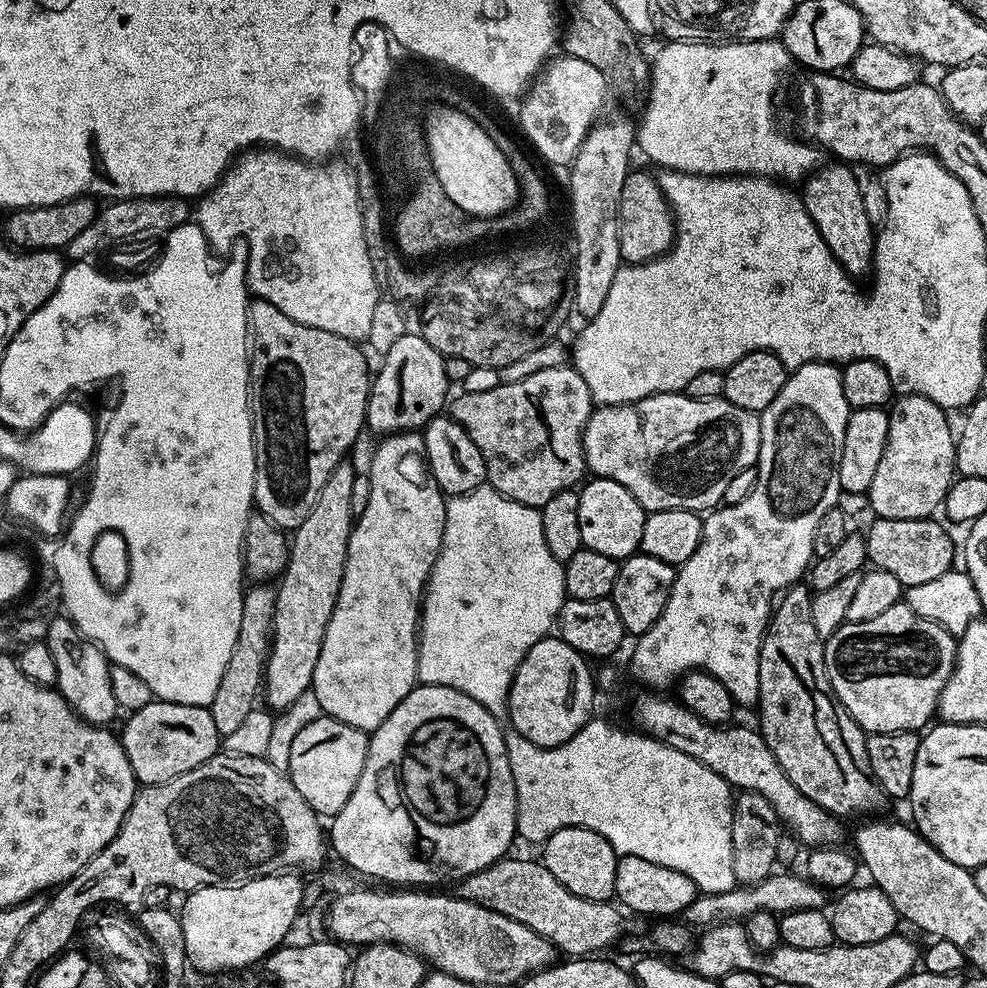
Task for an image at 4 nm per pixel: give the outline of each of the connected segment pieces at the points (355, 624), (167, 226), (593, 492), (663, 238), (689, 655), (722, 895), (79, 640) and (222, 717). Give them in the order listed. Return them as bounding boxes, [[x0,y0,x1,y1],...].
[[310,431,446,733],[66,196,190,262],[578,478,646,562],[618,171,676,264],[632,362,850,705],[682,870,830,930],[46,615,118,726],[207,582,276,738]]

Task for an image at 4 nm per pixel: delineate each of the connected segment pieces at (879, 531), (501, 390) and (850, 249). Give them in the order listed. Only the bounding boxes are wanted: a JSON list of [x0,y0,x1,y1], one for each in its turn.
[[863,518,958,588],[450,364,594,509],[803,163,874,278]]

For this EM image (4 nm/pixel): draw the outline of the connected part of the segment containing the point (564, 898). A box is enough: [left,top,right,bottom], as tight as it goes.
[459,858,625,958]

